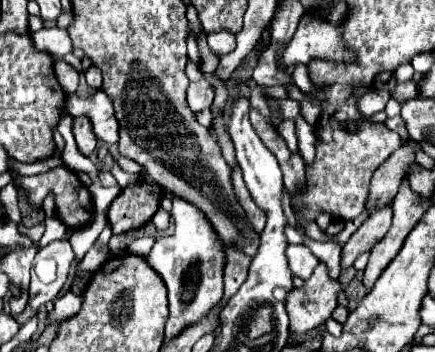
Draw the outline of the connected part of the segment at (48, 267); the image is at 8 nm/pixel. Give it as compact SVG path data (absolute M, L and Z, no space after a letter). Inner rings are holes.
M69 239L53 241L37 253L31 267L31 287L29 287L31 299L25 311L17 317L19 323L25 323L31 315L37 313L39 305L59 295L61 287L69 277L73 259L75 259L75 253Z

